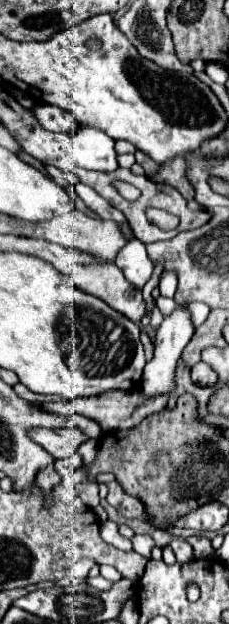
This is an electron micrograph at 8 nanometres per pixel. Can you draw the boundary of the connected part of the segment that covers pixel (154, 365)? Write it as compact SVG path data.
M177 305L177 309L167 315L157 331L155 341L155 355L145 365L141 387L145 395L169 393L175 387L175 367L177 359L181 357L185 345L191 341L195 333L191 313L187 305Z

